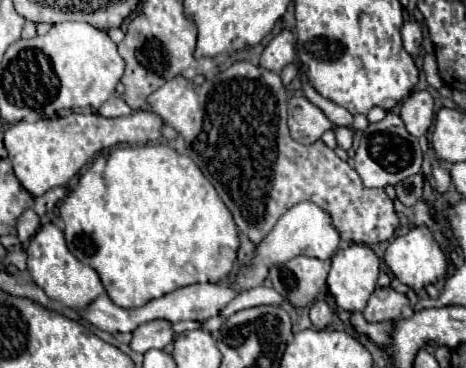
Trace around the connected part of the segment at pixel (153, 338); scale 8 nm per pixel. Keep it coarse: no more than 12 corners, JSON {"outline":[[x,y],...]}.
{"outline":[[166,320],[140,324],[132,332],[130,348],[148,352],[174,340]]}

